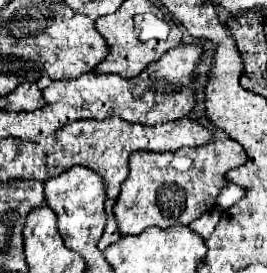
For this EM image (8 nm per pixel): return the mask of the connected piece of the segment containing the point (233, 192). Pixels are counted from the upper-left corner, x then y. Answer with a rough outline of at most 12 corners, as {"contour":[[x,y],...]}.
{"contour":[[236,184],[226,186],[218,196],[216,208],[226,210],[246,194]]}

